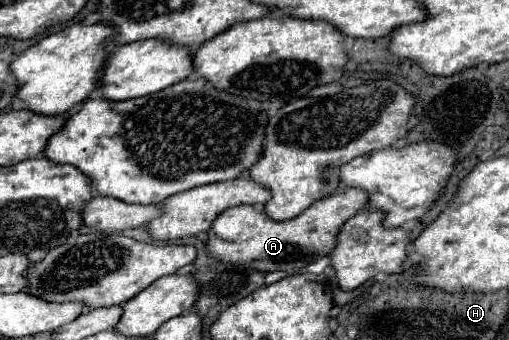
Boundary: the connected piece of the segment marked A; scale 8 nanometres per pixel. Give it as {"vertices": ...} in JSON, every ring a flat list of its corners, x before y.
{"vertices":[[347,188,323,200,317,200,297,218,283,220,283,222,271,220,257,206,249,206,249,204,233,206,213,222,215,234,207,240,207,248,211,250,211,256,223,262,253,264,255,268,265,272,273,272,273,270,301,272,309,262,327,256,335,248,337,234,341,232,343,224,359,210,363,210,367,202,369,202,369,194,365,190]]}

